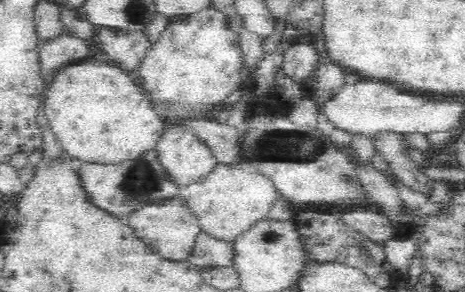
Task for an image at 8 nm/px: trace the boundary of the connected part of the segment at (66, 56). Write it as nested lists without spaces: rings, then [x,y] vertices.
[[[65,29],[60,36],[46,40],[39,49],[42,76],[46,79],[46,76],[51,76],[66,63],[86,61],[87,59],[93,58],[94,56],[91,48],[94,44],[92,39],[85,39],[72,35],[67,29]]]

